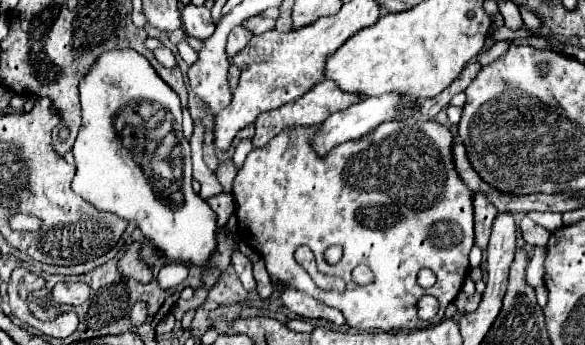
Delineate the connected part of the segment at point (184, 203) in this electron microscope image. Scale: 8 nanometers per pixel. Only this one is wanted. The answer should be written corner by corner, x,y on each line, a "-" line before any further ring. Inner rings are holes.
118,49
100,55
90,73
80,81
80,103
82,127
74,143
76,175
72,189
98,211
112,211
124,219
136,221
138,229
142,229
168,259
190,261
202,267
208,265
210,255
216,249
216,213
192,189
190,145
182,135
182,107
178,95
164,85
156,71
152,71
146,57
134,49
-
126,105
132,105
148,119
148,123
152,105
164,105
164,109
172,113
172,133
176,135
178,145
164,143
162,139
160,149
156,149
158,159
138,159
138,155
130,153
112,127
116,115

